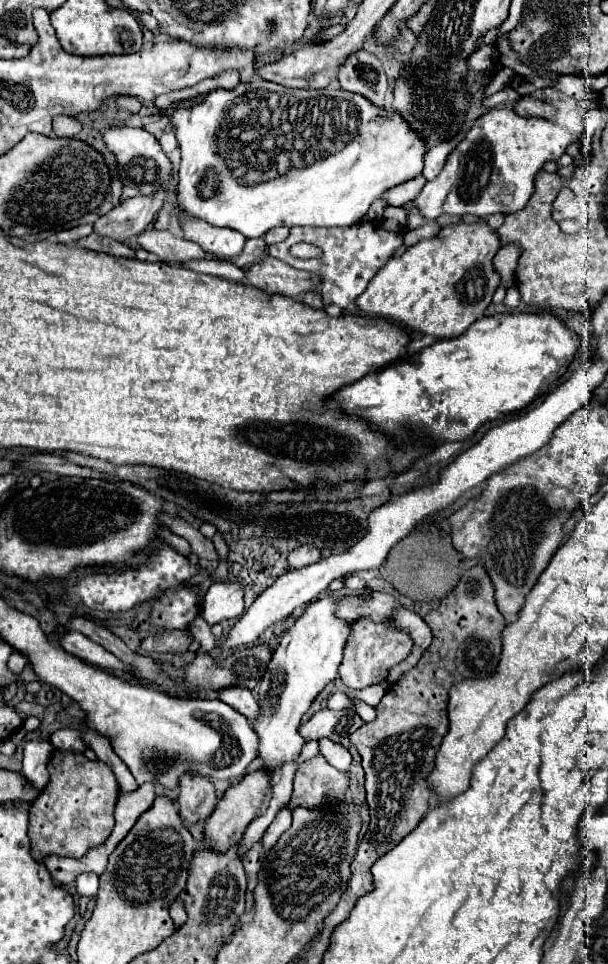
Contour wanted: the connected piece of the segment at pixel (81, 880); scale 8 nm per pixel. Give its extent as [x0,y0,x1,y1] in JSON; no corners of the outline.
[76,873,98,897]

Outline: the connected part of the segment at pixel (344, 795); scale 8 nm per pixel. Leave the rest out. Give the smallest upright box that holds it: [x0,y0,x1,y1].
[288,755,350,809]

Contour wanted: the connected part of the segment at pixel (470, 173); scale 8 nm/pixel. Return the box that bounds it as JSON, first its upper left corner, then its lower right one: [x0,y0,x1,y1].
[414,109,572,219]

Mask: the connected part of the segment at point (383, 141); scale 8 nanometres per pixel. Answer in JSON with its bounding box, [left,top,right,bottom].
[170,79,428,239]

